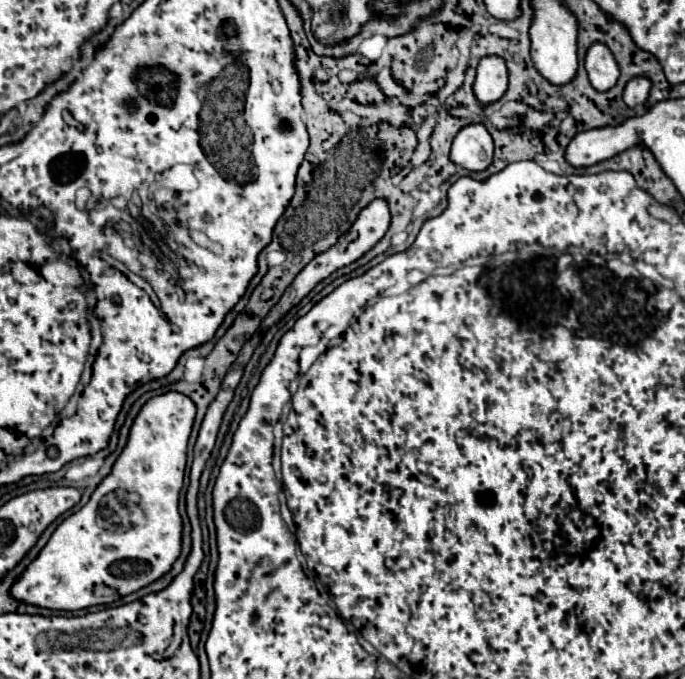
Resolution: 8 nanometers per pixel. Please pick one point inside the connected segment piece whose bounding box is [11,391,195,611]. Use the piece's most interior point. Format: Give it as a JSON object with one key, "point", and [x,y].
{"point":[83,565]}

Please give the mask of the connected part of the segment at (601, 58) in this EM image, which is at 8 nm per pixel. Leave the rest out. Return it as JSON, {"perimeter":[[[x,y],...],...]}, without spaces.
{"perimeter":[[[595,43],[589,47],[587,57],[585,57],[585,69],[589,73],[591,85],[601,93],[609,91],[619,79],[617,61],[613,53],[607,49],[607,45]]]}

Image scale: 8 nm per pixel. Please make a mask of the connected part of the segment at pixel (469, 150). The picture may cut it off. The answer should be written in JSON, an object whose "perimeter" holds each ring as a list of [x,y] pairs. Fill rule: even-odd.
{"perimeter":[[[483,125],[463,127],[451,145],[449,159],[467,171],[483,171],[493,161],[493,139]]]}

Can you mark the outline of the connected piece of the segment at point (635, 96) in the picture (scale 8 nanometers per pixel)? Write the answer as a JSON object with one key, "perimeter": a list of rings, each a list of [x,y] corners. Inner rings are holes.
{"perimeter":[[[635,77],[627,83],[625,93],[623,93],[623,101],[631,109],[635,109],[637,105],[645,105],[647,97],[649,97],[649,89],[651,89],[651,81],[647,81],[645,77]]]}

